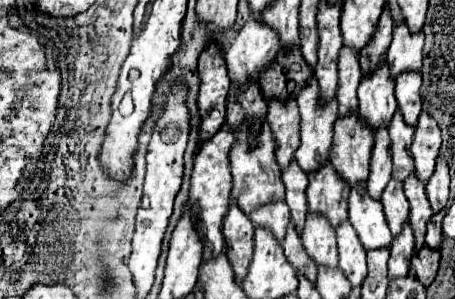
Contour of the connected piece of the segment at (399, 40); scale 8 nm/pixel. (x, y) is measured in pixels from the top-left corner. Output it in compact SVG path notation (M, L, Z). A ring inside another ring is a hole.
M403 18L395 22L393 28L393 42L385 54L387 64L391 66L391 76L405 70L421 70L421 50L423 50L423 32L409 32Z

